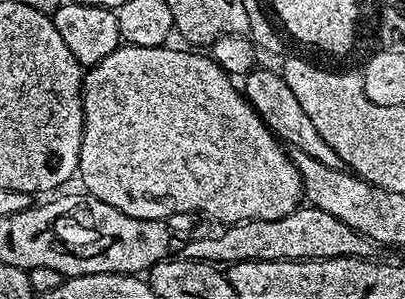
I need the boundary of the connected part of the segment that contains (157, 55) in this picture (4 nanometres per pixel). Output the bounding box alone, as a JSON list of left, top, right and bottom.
[78,44,303,224]

